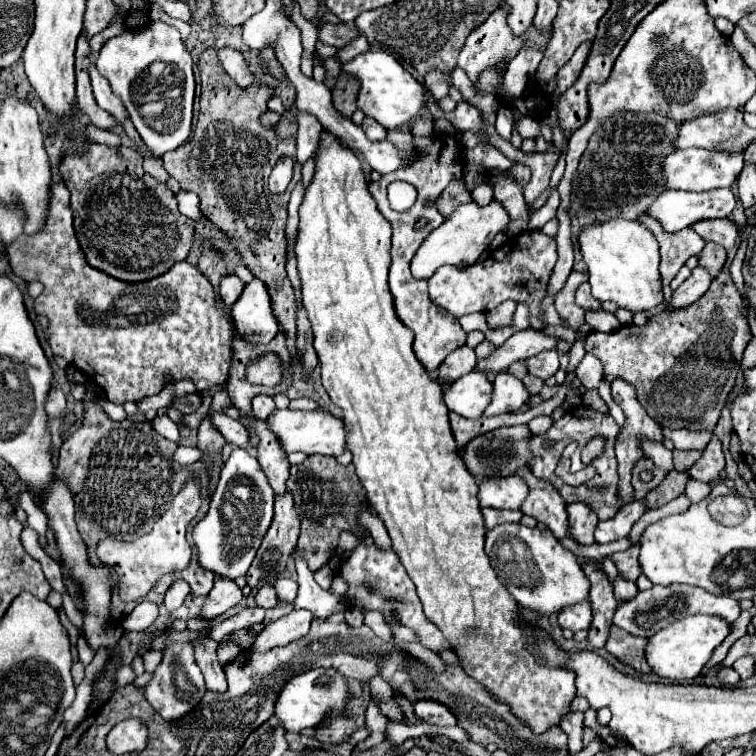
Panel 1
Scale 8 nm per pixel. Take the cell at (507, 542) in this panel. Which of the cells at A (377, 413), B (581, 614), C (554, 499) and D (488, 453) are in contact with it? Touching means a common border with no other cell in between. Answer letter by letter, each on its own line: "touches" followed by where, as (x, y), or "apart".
A: touches (496, 573)
B: touches (570, 604)
C: touches (552, 533)
D: apart

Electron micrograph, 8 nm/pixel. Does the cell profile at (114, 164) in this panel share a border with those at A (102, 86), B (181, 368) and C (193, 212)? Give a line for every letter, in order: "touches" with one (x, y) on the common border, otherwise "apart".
A: apart
B: touches (86, 258)
C: touches (181, 211)

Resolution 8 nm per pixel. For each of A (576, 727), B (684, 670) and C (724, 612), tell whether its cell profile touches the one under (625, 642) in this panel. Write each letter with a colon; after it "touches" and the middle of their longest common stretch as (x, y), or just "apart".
A: apart
B: touches (643, 655)
C: touches (628, 631)

